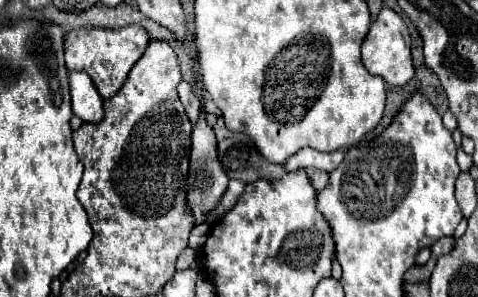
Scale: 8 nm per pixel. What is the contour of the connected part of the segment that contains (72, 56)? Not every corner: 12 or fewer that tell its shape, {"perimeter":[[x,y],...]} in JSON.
{"perimeter":[[138,25],[74,29],[66,67],[90,75],[104,99],[150,43]]}

